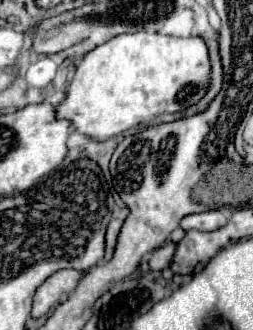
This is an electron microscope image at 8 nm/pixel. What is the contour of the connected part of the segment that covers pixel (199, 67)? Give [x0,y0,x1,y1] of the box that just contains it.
[56,32,210,142]

